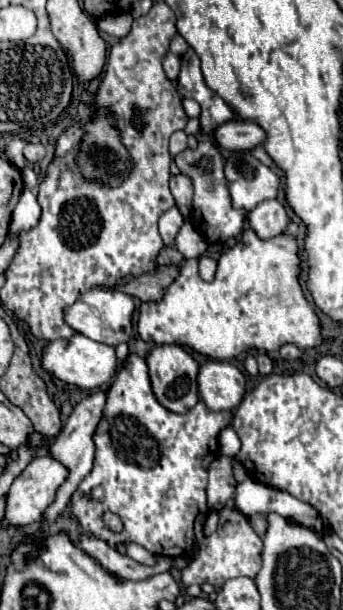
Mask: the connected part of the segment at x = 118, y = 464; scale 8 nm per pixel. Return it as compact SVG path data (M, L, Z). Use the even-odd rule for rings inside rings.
M134 353L126 359L122 369L116 373L110 389L108 389L108 401L104 407L104 417L96 429L94 443L96 443L96 459L94 467L88 473L88 477L78 485L78 491L74 491L70 499L72 513L80 521L82 529L96 539L102 539L110 543L110 547L116 547L118 543L138 543L146 547L154 555L164 557L178 557L178 555L190 555L190 551L196 551L196 555L190 557L190 563L180 573L180 583L184 587L192 583L210 583L216 589L224 585L224 581L234 577L256 577L256 573L262 567L262 539L254 533L250 527L246 515L240 511L234 511L226 505L220 509L220 523L216 533L204 535L204 523L208 517L208 505L206 505L206 469L208 465L220 455L218 447L218 433L222 427L226 427L232 419L230 411L212 411L202 401L196 403L194 409L186 411L184 415L168 411L164 405L158 403L150 377L146 361L136 357ZM104 513L114 513L124 521L122 533L112 533L104 521Z

